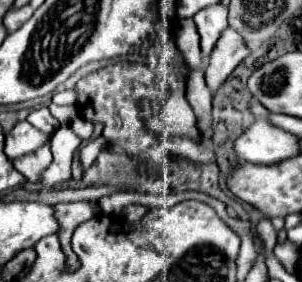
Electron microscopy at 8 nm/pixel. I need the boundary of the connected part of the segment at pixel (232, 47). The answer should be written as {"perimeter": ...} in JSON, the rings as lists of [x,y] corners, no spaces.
{"perimeter":[[[229,27],[221,33],[217,39],[209,65],[205,69],[205,81],[211,93],[217,93],[217,89],[223,85],[223,81],[231,75],[231,71],[249,55],[241,35],[237,31],[231,31]]]}

